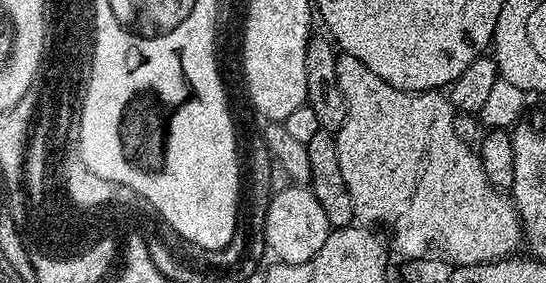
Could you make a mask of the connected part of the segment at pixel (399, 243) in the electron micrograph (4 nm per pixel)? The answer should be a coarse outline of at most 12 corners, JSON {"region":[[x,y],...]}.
{"region":[[335,73],[354,220],[406,260],[508,259],[517,207],[440,90]]}

